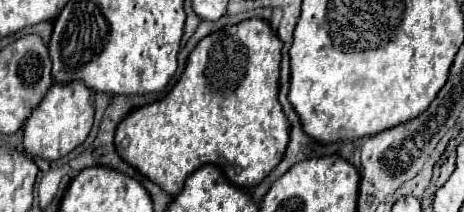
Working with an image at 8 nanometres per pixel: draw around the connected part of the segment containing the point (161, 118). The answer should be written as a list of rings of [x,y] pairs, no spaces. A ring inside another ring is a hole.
[[[250,18],[236,26],[226,26],[198,42],[192,50],[186,70],[180,76],[172,92],[148,106],[136,108],[116,128],[116,150],[146,178],[176,196],[188,174],[204,164],[218,166],[234,186],[256,186],[280,164],[286,146],[290,126],[278,102],[278,72],[280,72],[280,50],[282,42],[266,20]]]

